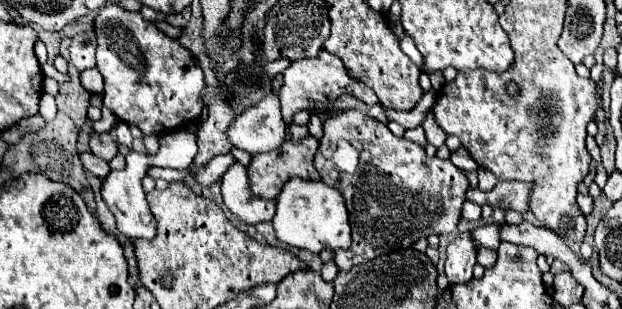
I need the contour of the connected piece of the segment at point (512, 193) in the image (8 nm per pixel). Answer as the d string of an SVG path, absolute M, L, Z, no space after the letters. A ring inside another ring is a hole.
M508 181L508 183L496 183L496 187L488 193L480 189L468 189L466 199L476 205L490 205L500 209L514 209L520 213L528 211L528 193L530 185L520 181Z

